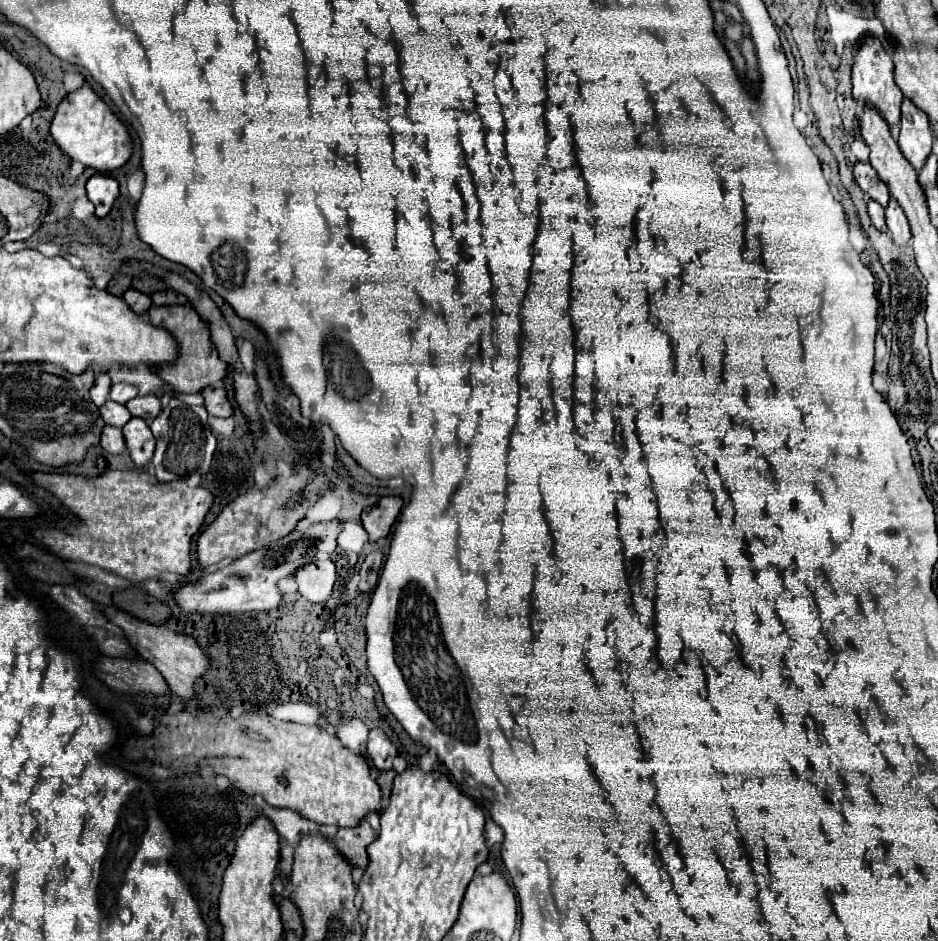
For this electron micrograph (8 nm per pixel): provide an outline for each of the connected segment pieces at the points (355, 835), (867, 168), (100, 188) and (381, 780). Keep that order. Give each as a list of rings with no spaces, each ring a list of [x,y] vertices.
[[[363,819],[357,827],[341,827],[337,829],[337,837],[333,837],[333,845],[351,861],[351,865],[365,867],[367,865],[367,845],[377,837],[377,831]]]
[[[857,163],[853,169],[853,177],[855,177],[857,185],[861,187],[861,191],[865,195],[869,195],[873,201],[881,203],[883,207],[889,203],[889,191],[887,191],[885,183],[877,177],[877,173],[873,171],[873,167],[869,163]]]
[[[95,175],[87,181],[87,197],[95,205],[95,217],[105,217],[119,195],[119,183],[113,177]]]
[[[391,769],[391,771],[383,771],[379,777],[377,777],[377,783],[379,783],[379,787],[381,787],[381,793],[383,793],[383,799],[381,799],[381,805],[383,807],[387,807],[387,803],[389,803],[389,795],[391,795],[391,785],[393,785],[393,779],[395,779],[395,771]]]

